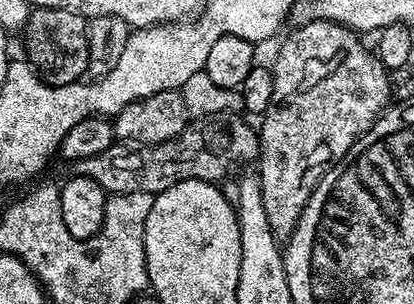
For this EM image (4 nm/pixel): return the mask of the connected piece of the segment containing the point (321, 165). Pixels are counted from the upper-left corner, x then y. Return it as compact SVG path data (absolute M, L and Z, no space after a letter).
M376 53L352 55L328 83L320 83L320 87L308 91L296 107L288 107L284 115L276 115L276 123L272 123L272 119L262 119L258 129L258 178L262 205L277 240L286 241L291 237L304 207L324 176L384 114L392 95L388 76L389 69Z

